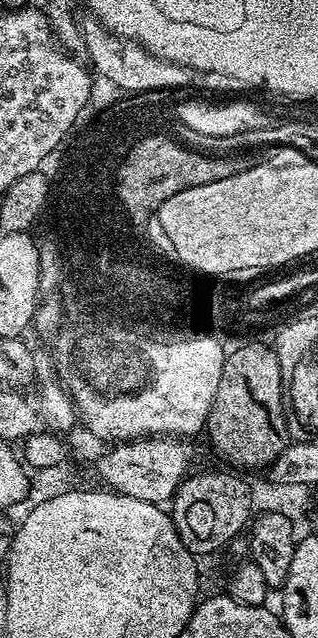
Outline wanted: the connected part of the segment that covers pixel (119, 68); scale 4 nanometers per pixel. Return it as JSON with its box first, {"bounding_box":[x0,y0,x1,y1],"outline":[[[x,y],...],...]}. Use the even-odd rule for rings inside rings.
{"bounding_box":[81,17,193,93],"outline":[[[94,17],[82,20],[81,30],[85,55],[91,58],[90,66],[93,68],[94,74],[98,78],[100,75],[101,78],[108,79],[113,86],[120,87],[125,91],[124,93],[153,92],[162,87],[182,89],[193,78],[192,72],[188,68],[160,59],[159,56],[151,54],[146,47],[135,42],[134,39],[120,38],[112,31],[107,31]]]}

